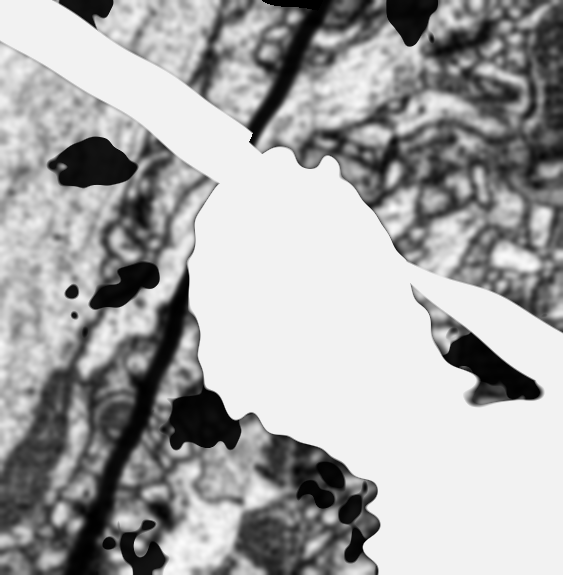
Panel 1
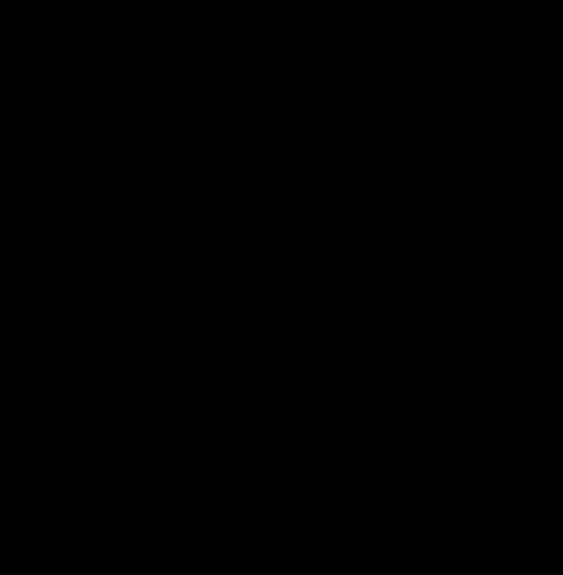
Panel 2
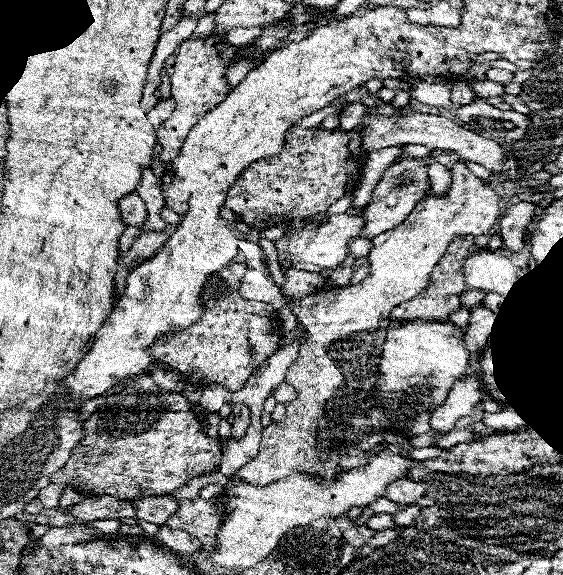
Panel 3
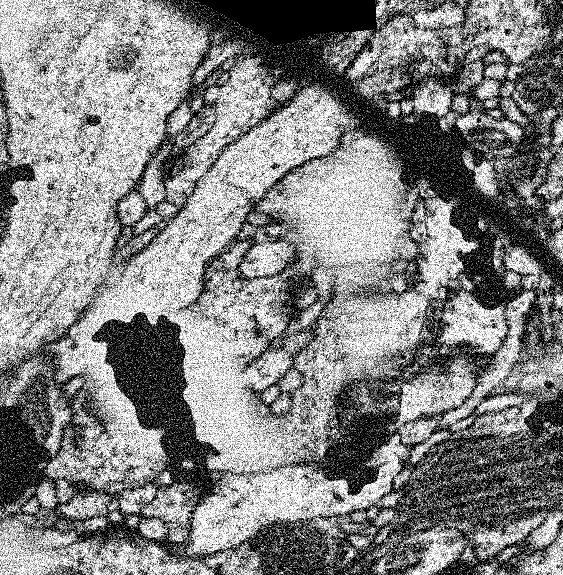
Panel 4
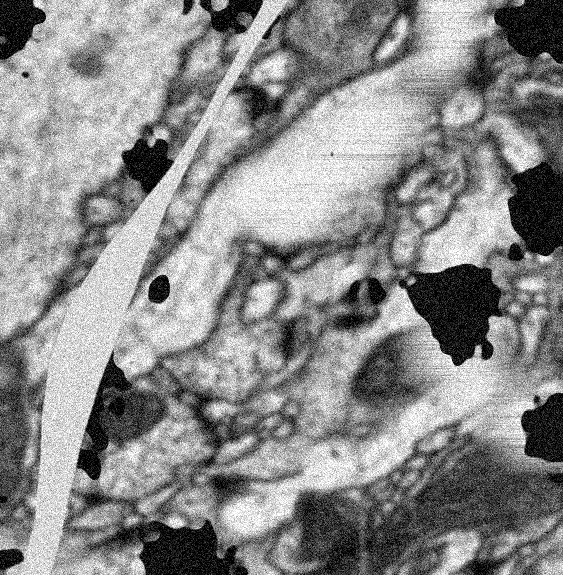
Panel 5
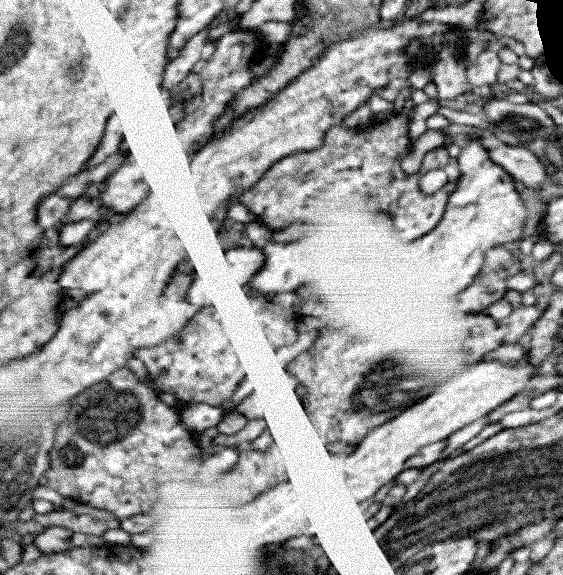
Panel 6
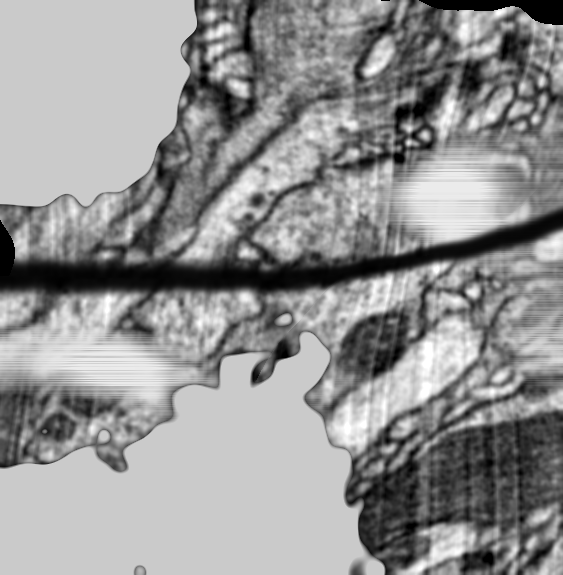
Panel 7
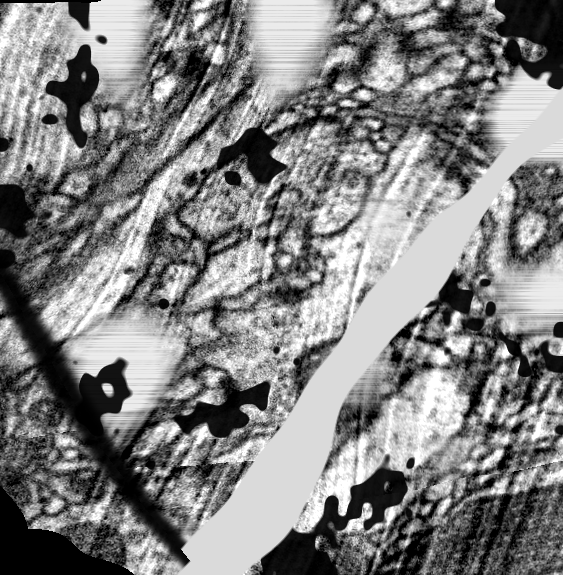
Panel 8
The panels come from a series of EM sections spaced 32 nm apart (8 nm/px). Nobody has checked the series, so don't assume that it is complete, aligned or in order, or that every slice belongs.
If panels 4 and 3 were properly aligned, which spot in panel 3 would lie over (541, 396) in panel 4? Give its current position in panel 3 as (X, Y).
(509, 436)

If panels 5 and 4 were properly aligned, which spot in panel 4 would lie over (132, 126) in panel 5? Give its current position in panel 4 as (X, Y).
(155, 116)

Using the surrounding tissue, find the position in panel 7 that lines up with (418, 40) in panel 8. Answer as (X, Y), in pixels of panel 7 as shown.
(481, 70)

